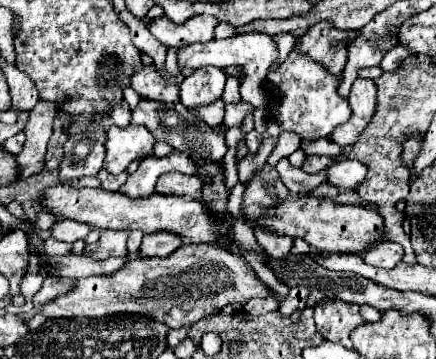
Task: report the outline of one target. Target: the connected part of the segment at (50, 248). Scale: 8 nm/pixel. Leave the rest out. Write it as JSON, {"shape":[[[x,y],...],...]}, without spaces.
{"shape":[[[48,238],[44,244],[46,244],[46,254],[48,254],[48,256],[68,256],[68,254],[72,254],[72,250],[74,250],[72,244],[56,242],[54,238]]]}

